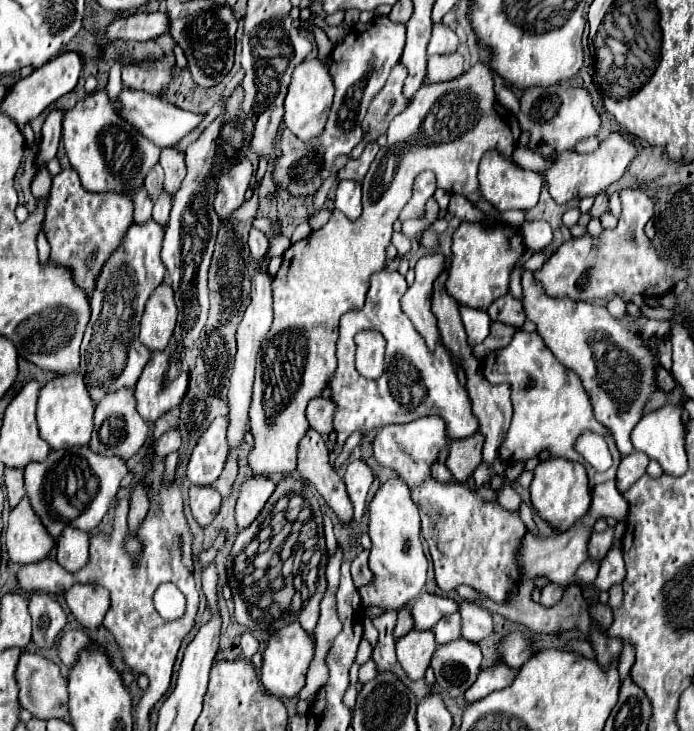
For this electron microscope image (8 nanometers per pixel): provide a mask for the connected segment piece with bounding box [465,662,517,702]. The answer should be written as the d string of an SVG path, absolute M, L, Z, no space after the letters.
M497 662L489 668L483 668L479 672L479 678L471 686L471 690L467 690L465 700L467 702L477 702L491 692L503 690L505 686L509 686L515 680L515 676L517 676L517 670L511 670L505 662Z

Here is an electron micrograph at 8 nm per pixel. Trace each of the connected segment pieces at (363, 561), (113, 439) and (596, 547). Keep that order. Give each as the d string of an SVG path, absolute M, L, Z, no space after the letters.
M363 550L363 552L353 560L353 564L351 564L353 584L355 584L357 590L363 588L363 586L367 586L367 584L371 582L371 578L373 578L373 574L371 574L371 570L369 570L369 566L367 566L367 556L369 556L369 550Z
M121 388L115 394L107 394L95 408L95 428L89 442L89 448L93 452L99 452L103 456L121 456L123 460L131 458L151 436L149 426L137 412L137 400L135 400L135 388Z
M607 528L601 534L593 534L591 540L589 540L589 558L601 562L607 556L609 548L611 548L611 538L613 538L611 528Z

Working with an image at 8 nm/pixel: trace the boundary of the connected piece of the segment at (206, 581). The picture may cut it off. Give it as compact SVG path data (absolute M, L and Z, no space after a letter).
M207 566L203 572L203 592L205 592L207 604L211 608L215 608L215 600L217 600L217 594L215 594L217 588L215 586L217 586L217 572L213 566Z

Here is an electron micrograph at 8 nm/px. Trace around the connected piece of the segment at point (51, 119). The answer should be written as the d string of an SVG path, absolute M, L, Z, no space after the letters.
M51 110L45 124L43 124L43 136L41 136L41 144L39 144L39 152L35 158L35 164L47 164L51 158L55 158L57 154L57 146L59 146L59 130L61 130L61 122L63 122L65 112L63 110Z

